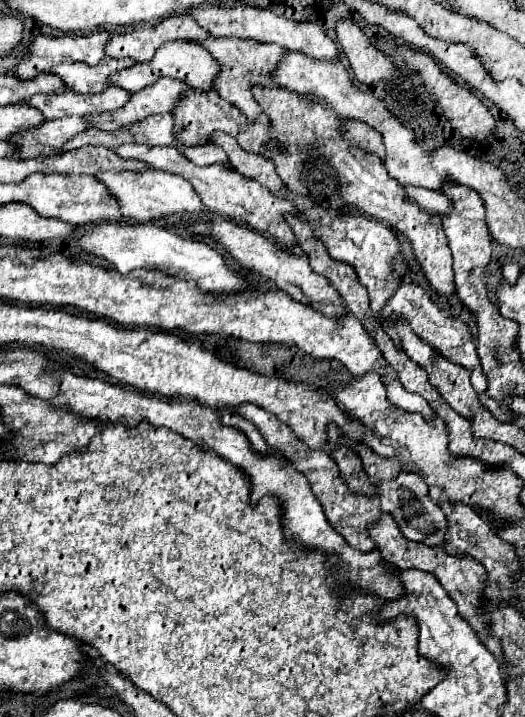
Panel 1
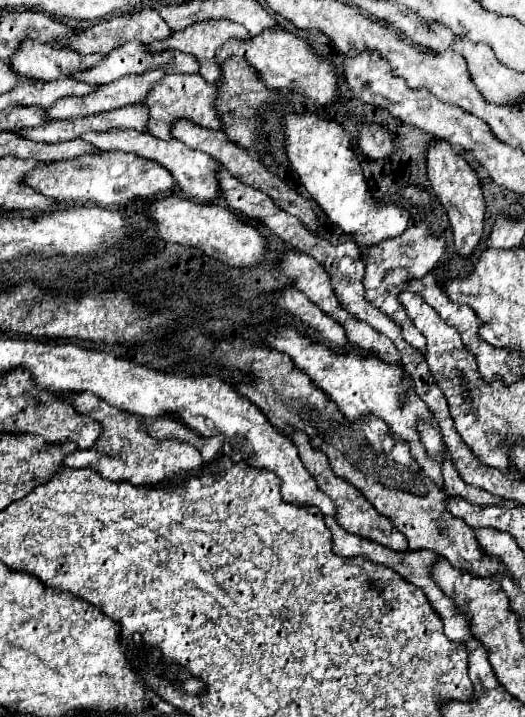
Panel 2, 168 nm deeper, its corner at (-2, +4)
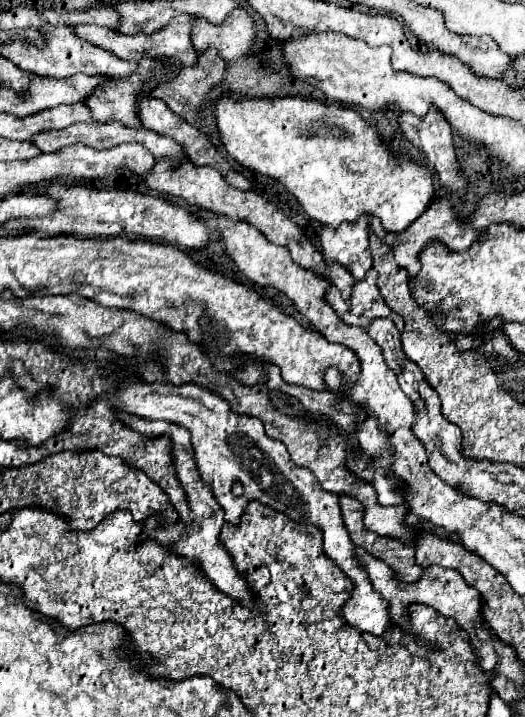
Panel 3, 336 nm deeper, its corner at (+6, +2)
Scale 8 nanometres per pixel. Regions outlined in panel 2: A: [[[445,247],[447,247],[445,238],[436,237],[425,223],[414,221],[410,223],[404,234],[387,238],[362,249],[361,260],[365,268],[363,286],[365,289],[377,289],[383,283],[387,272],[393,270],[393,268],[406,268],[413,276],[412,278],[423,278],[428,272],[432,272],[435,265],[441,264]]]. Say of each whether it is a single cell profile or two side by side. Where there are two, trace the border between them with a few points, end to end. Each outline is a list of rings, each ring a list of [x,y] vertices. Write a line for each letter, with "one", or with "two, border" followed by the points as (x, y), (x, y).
A: one

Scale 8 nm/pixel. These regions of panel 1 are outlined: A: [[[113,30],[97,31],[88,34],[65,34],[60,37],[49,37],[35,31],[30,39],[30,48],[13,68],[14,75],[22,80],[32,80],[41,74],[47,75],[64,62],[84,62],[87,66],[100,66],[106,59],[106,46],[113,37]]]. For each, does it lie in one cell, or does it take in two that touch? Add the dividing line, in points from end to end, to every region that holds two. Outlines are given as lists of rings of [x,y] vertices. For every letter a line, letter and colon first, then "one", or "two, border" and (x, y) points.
A: one

